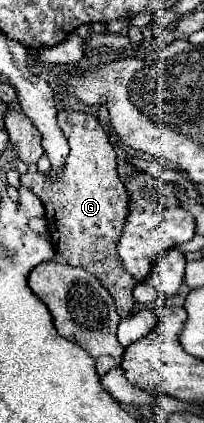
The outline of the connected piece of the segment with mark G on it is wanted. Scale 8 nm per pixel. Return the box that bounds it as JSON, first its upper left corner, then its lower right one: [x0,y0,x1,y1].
[20,110,136,318]

